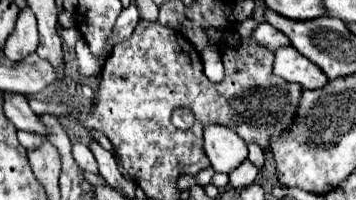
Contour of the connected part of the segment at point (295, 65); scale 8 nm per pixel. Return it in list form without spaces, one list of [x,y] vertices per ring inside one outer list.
[[[282,47],[276,51],[274,75],[298,83],[304,89],[320,89],[328,83],[326,75],[322,75],[322,69],[310,63],[310,59],[306,59],[294,47]]]

